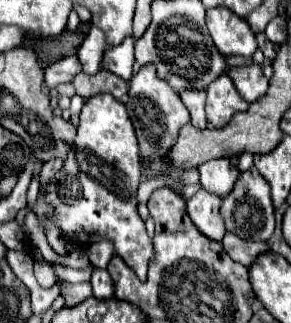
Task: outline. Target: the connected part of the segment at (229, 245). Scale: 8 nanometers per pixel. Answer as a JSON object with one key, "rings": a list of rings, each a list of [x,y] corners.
{"rings":[[[226,232],[224,240],[222,240],[222,246],[224,246],[224,252],[226,252],[232,260],[244,264],[246,268],[252,266],[252,262],[254,262],[260,254],[264,254],[264,252],[270,250],[266,242],[242,240],[242,238],[238,238],[238,236],[232,234],[232,232]]]}

